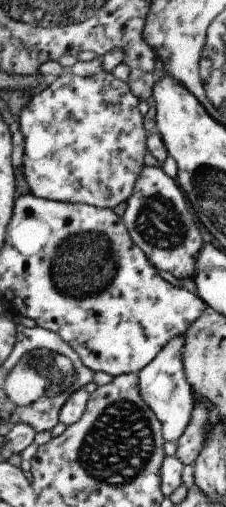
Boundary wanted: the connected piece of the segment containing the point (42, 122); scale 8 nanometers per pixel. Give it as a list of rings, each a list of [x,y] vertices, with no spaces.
[[[103,70],[97,76],[82,77],[67,72],[32,96],[19,118],[26,140],[24,174],[29,190],[38,197],[52,201],[87,203],[115,208],[129,200],[145,169],[149,131],[145,130],[139,97],[129,88],[128,81]]]

